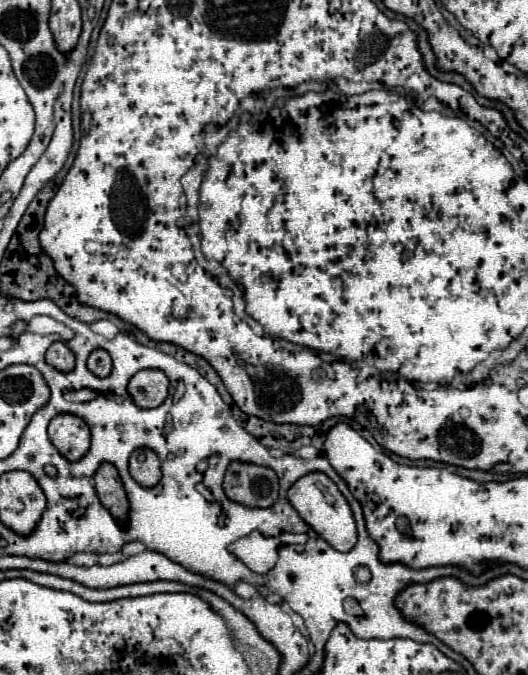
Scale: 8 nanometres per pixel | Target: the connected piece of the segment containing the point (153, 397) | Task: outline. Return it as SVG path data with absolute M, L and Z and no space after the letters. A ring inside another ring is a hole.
M139 370L129 380L127 392L139 408L157 408L169 396L169 378L161 370Z

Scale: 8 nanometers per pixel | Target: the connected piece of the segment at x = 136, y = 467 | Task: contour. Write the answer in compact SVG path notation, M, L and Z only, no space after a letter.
M139 448L129 458L129 472L137 484L153 488L161 480L161 462L151 448Z

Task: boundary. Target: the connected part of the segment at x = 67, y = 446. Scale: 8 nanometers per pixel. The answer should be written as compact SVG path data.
M59 414L49 422L53 446L71 462L81 460L89 450L89 426L73 414Z

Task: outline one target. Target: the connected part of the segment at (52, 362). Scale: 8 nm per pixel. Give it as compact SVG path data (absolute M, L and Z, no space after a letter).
M53 342L47 350L47 364L59 372L71 372L75 368L75 356L63 342Z

